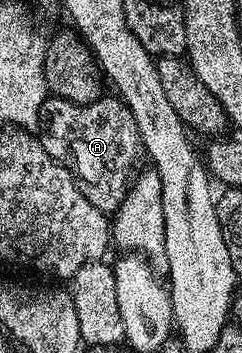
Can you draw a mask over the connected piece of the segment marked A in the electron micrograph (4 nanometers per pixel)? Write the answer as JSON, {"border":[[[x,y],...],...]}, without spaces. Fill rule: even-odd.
{"border":[[[50,95],[42,104],[38,129],[44,151],[74,174],[84,199],[102,213],[117,213],[142,149],[136,119],[132,119],[130,108],[114,95],[103,95],[87,105]]]}

